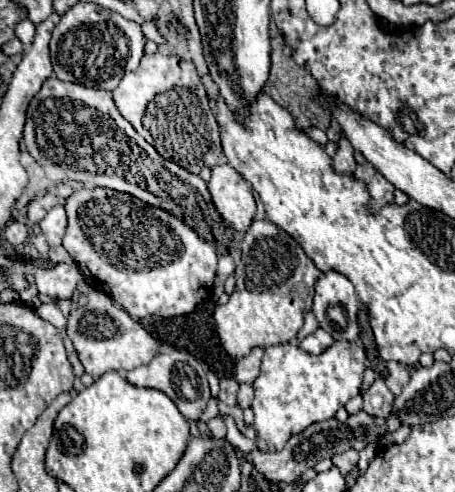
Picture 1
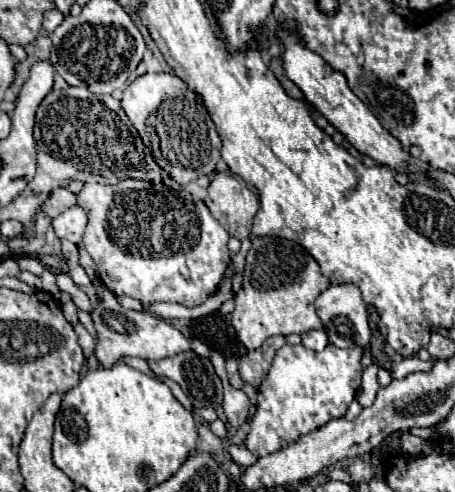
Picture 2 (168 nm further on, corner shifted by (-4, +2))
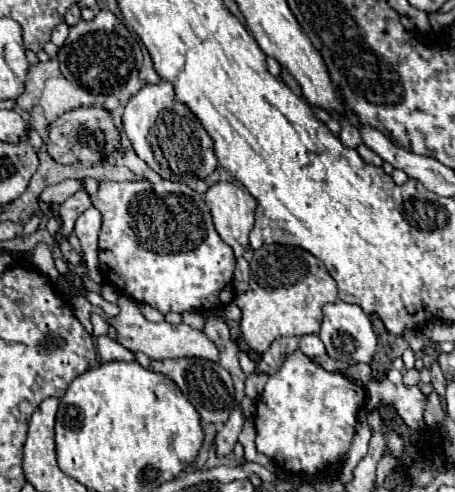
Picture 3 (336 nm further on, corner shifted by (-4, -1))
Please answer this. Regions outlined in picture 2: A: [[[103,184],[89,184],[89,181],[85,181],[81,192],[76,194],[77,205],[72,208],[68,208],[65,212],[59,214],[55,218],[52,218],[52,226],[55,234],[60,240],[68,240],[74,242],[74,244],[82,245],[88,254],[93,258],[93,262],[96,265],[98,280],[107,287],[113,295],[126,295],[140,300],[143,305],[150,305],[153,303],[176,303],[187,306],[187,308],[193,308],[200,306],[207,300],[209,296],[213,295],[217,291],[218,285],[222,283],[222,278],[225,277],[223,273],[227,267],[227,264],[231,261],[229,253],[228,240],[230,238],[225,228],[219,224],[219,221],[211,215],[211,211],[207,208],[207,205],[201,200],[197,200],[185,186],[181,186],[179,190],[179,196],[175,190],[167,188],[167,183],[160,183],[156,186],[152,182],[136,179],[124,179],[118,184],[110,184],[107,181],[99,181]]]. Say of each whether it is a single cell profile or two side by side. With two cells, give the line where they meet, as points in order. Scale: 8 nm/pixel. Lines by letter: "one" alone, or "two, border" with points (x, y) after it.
A: two, border (77, 205), (81, 205), (85, 209), (88, 217), (79, 243)

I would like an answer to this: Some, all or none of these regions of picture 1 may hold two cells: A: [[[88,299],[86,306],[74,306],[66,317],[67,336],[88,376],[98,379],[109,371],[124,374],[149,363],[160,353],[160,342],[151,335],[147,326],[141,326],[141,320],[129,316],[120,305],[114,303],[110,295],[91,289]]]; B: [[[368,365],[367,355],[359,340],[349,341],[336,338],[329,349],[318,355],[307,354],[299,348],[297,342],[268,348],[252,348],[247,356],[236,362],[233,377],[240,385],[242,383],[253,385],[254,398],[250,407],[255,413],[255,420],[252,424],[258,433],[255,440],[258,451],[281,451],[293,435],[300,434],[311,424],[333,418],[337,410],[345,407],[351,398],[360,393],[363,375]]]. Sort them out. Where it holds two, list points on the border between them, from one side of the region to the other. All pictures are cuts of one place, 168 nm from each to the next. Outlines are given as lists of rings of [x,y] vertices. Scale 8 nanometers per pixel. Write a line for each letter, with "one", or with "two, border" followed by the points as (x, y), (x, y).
A: one
B: two, border (264, 348), (259, 364), (259, 372), (252, 382), (253, 384)

